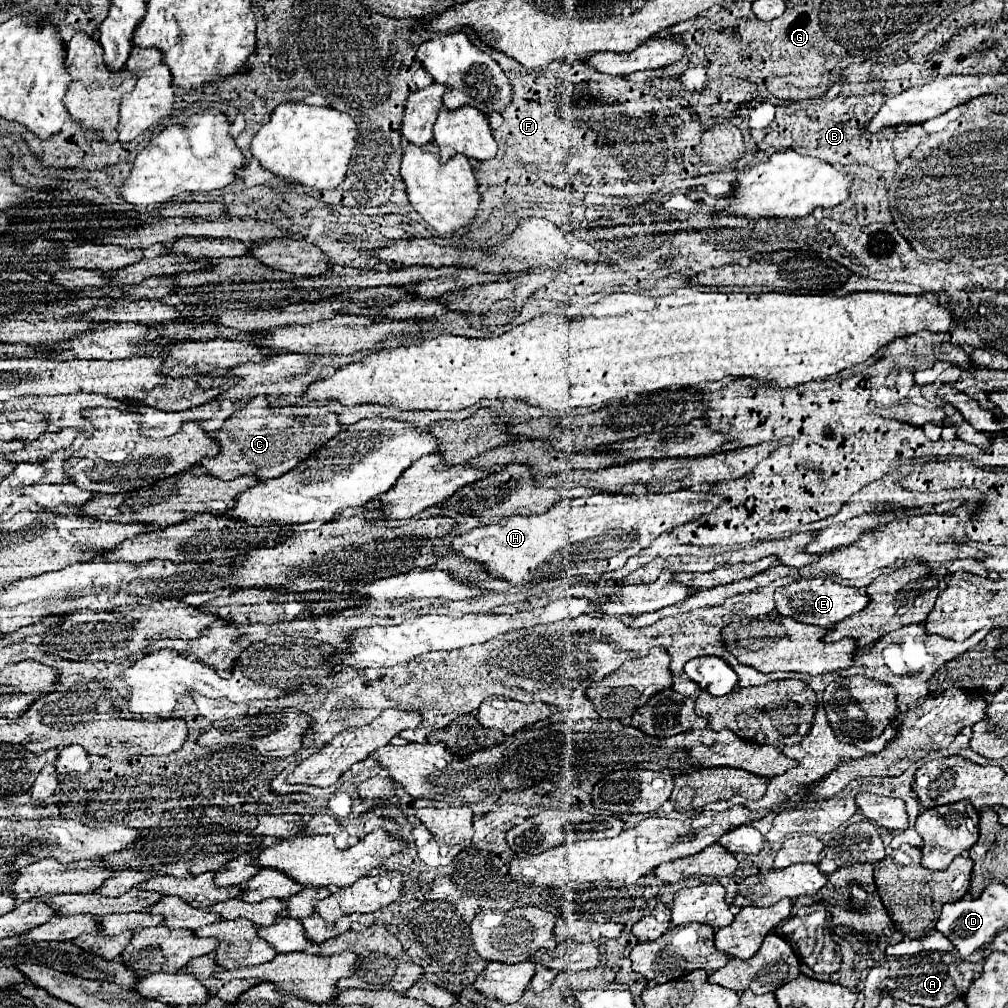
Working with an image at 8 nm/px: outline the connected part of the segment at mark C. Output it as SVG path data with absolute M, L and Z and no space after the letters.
M245 407L243 411L235 413L233 419L229 419L229 423L225 421L225 425L213 433L213 437L219 441L221 451L217 457L213 459L203 459L201 465L215 477L219 479L235 479L239 475L255 475L261 479L273 479L273 477L281 477L287 471L291 471L293 467L297 467L305 457L309 457L309 453L315 453L317 449L321 449L321 445L325 445L325 441L329 441L331 437L335 437L337 433L341 433L341 429L345 429L345 425L339 423L339 417L335 413L327 413L325 417L285 417L285 415L259 415L257 409L253 407Z

